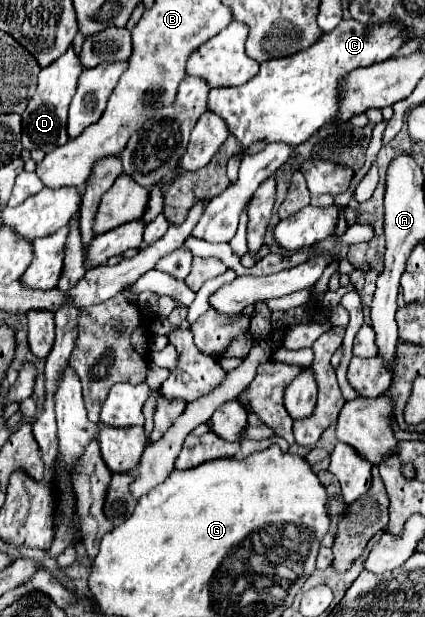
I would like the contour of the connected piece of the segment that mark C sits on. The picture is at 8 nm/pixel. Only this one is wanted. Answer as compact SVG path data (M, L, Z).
M356 19L340 21L336 29L324 33L308 49L262 63L258 75L248 83L210 89L208 109L226 119L230 133L238 137L244 149L260 139L268 143L286 141L290 145L300 145L318 129L338 119L340 85L348 73L390 59L408 41L406 25L400 19L380 23L360 23Z

